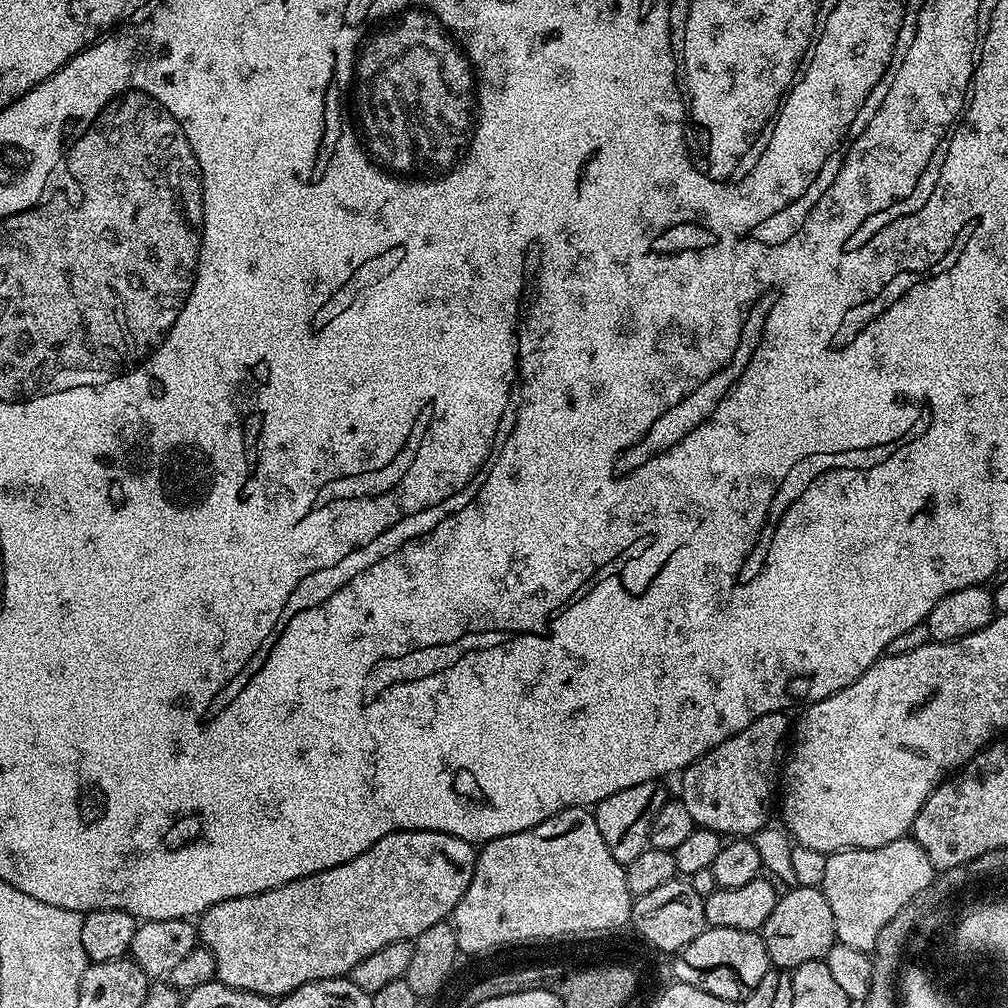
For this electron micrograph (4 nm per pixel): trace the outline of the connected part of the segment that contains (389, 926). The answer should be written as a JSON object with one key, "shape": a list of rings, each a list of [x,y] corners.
{"shape":[[[430,830],[391,832],[350,862],[262,894],[230,898],[210,906],[199,917],[198,940],[216,962],[216,979],[243,992],[279,998],[315,980],[344,978],[374,950],[382,950],[390,942],[415,941],[430,926],[447,921],[470,886],[476,853],[473,841],[450,834]]]}

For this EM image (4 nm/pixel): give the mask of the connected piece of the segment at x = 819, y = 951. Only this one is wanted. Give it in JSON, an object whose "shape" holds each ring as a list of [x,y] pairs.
{"shape":[[[792,886],[788,892],[779,897],[770,910],[770,918],[766,918],[762,929],[764,945],[768,951],[769,961],[777,969],[791,970],[802,966],[802,962],[814,962],[824,959],[830,946],[838,943],[834,914],[830,914],[830,902],[826,902],[823,891],[819,887],[806,888]]]}

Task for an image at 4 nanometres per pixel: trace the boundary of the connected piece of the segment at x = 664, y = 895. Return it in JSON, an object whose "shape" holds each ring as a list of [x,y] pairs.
{"shape":[[[677,878],[666,882],[666,886],[657,886],[655,890],[650,890],[650,894],[642,894],[635,897],[632,906],[631,927],[636,927],[636,932],[648,944],[653,944],[660,952],[668,952],[667,954],[676,954],[683,950],[687,944],[694,942],[694,938],[698,938],[698,934],[702,934],[708,919],[704,913],[704,897],[698,894],[698,890],[694,890],[691,882],[684,878]]]}

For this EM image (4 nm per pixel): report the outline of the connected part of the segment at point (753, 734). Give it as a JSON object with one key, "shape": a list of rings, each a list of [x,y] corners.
{"shape":[[[784,712],[762,714],[762,718],[750,722],[746,730],[726,738],[726,742],[714,746],[714,750],[710,750],[679,773],[678,799],[686,806],[686,810],[690,810],[690,818],[695,827],[708,828],[711,832],[720,833],[724,838],[752,838],[758,830],[769,827],[768,815],[774,812],[772,787],[775,784],[777,787],[778,784],[778,765],[781,763],[782,749],[785,747],[784,735],[787,732],[789,735],[790,732],[790,720],[788,724],[786,717]]]}

